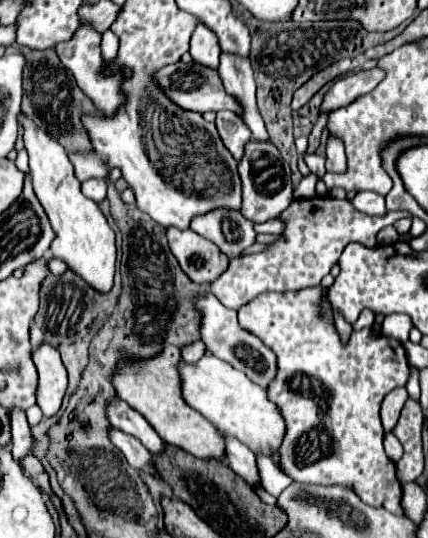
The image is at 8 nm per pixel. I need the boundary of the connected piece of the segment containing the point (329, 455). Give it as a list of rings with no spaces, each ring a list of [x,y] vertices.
[[[310,287],[310,289],[286,291],[286,293],[264,293],[264,295],[258,295],[254,301],[250,301],[248,305],[242,305],[238,309],[238,321],[240,321],[240,325],[244,329],[250,329],[250,333],[258,335],[278,355],[278,377],[270,383],[268,397],[270,397],[270,401],[278,401],[278,407],[282,409],[282,415],[286,417],[286,437],[284,437],[284,443],[282,443],[282,449],[280,449],[280,467],[293,481],[316,483],[316,485],[342,485],[342,487],[354,491],[366,505],[384,507],[386,511],[390,511],[394,515],[406,517],[404,507],[402,507],[402,487],[400,487],[400,481],[396,477],[394,463],[384,453],[384,445],[382,445],[384,427],[380,423],[380,403],[386,397],[386,393],[390,393],[396,387],[406,387],[406,383],[408,383],[410,365],[406,361],[406,353],[402,357],[402,351],[404,349],[402,349],[402,345],[396,339],[388,339],[388,337],[382,337],[382,335],[380,337],[372,337],[370,335],[370,329],[354,331],[352,337],[350,337],[350,341],[348,341],[348,345],[342,345],[340,339],[338,339],[336,327],[328,319],[324,319],[320,315],[318,303],[320,303],[320,293],[322,291],[324,289],[320,289],[320,287]]]

